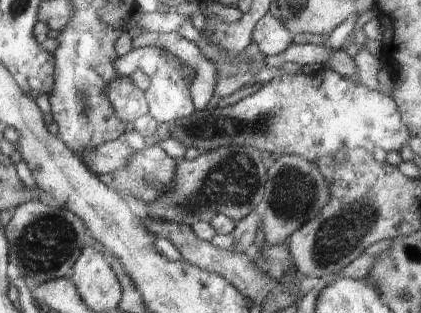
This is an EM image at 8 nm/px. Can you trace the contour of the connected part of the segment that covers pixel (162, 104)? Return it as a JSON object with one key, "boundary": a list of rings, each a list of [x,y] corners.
{"boundary":[[[139,46],[116,60],[116,68],[119,68],[124,76],[129,76],[129,71],[139,69],[151,79],[150,85],[144,92],[148,101],[148,113],[158,124],[180,121],[181,118],[191,115],[196,110],[188,90],[192,79],[179,73],[177,65],[177,58],[168,56],[157,46]]]}

